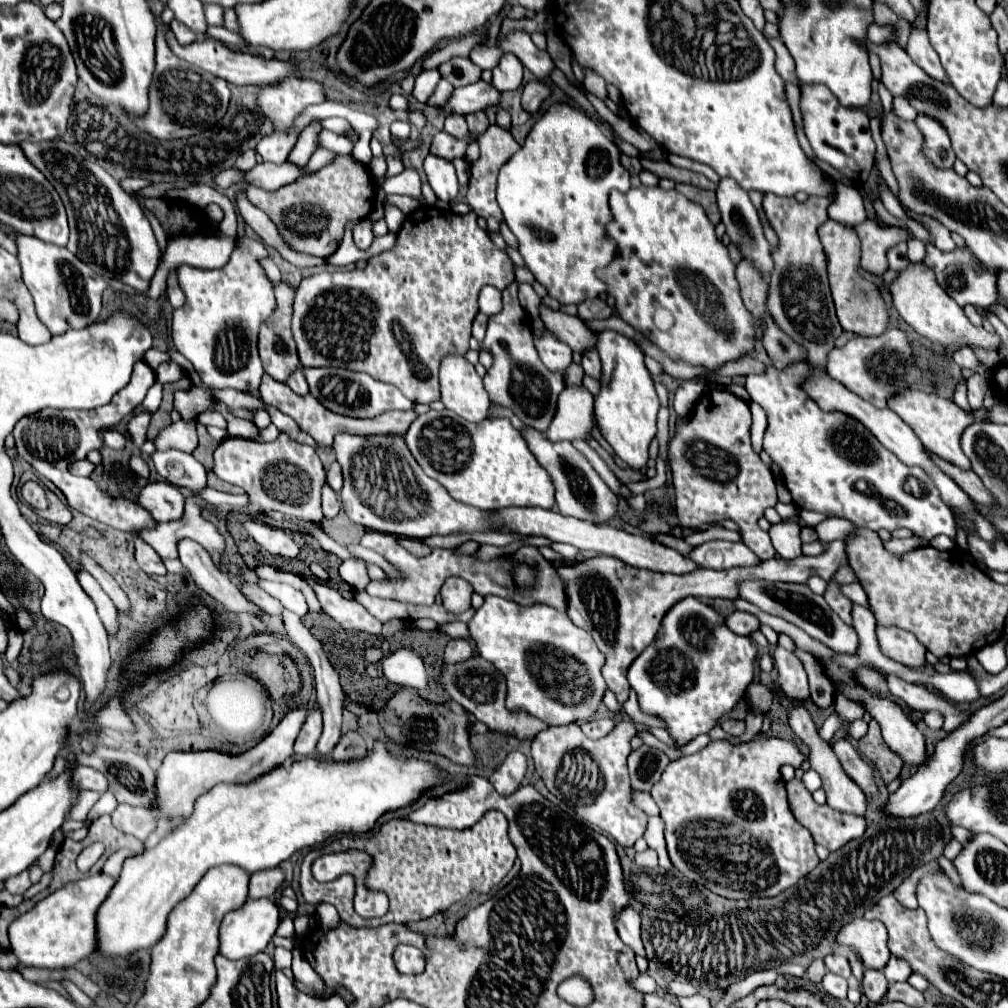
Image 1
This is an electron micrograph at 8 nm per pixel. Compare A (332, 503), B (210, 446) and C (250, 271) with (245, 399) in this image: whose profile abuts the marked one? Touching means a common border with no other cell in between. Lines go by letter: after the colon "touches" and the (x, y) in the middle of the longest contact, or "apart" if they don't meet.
A: apart
B: apart
C: touches (226, 388)

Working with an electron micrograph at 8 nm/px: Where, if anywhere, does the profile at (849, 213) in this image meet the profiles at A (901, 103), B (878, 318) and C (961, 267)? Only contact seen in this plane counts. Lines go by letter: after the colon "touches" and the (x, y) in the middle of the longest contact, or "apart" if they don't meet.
A: apart
B: touches (839, 221)
C: apart

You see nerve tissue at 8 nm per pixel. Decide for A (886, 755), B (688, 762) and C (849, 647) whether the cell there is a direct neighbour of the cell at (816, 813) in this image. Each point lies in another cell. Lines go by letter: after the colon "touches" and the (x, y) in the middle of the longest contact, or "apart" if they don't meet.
A: apart
B: touches (795, 817)
C: apart

